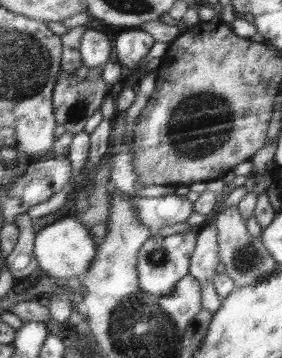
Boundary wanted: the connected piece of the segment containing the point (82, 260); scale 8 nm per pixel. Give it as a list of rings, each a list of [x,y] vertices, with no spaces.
[[[77,216],[67,217],[47,225],[38,232],[36,238],[36,257],[40,266],[50,275],[58,278],[73,278],[92,267],[99,255],[100,244],[95,241],[91,227],[83,224]]]

